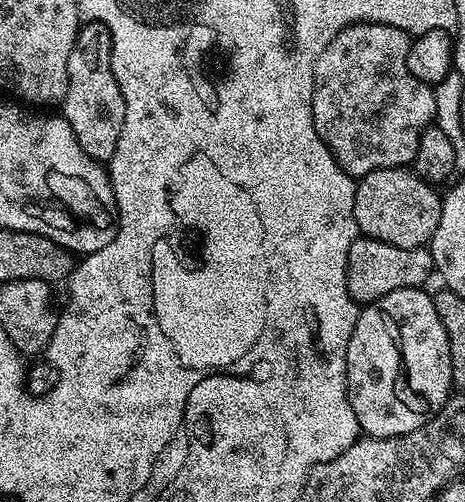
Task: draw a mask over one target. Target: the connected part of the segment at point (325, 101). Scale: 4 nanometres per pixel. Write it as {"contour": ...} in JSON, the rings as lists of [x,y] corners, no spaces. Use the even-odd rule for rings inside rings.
{"contour":[[[357,21],[353,25],[347,25],[340,33],[336,33],[332,42],[325,46],[320,57],[316,59],[314,70],[314,84],[312,87],[312,118],[314,127],[318,135],[326,143],[328,150],[332,152],[332,157],[344,172],[350,174],[353,179],[365,177],[370,171],[375,169],[399,169],[408,167],[415,162],[418,151],[418,139],[423,135],[425,129],[433,124],[436,115],[436,94],[433,86],[422,83],[410,75],[408,66],[408,47],[410,44],[409,34],[403,33],[398,27],[393,25],[379,25],[373,21]]]}

